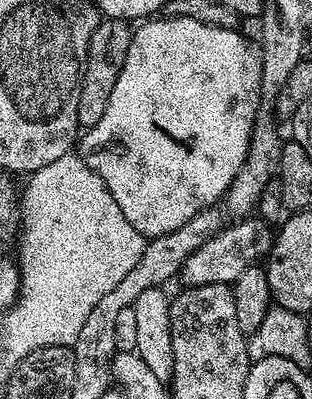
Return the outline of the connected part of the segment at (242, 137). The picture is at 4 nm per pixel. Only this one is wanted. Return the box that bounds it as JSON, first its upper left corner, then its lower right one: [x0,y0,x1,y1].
[77,18,262,238]

